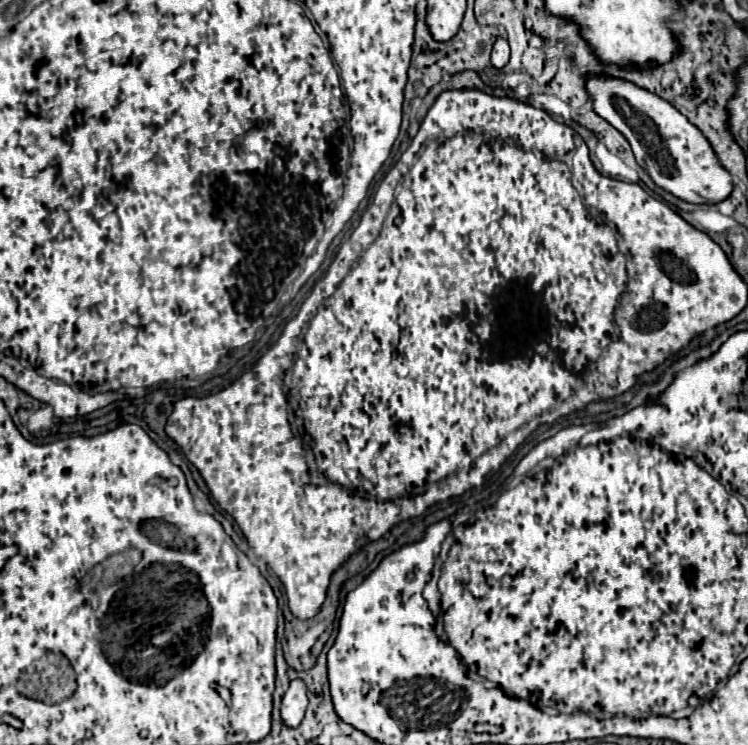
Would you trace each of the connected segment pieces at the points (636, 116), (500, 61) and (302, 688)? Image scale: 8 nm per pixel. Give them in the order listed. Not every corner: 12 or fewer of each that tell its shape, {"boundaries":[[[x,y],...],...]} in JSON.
{"boundaries":[[[606,74],[584,84],[656,186],[730,196],[704,134],[668,100]],[[498,34],[492,64],[502,68],[510,56],[508,40]],[[292,680],[280,706],[282,724],[300,726],[308,706],[306,684]]]}

